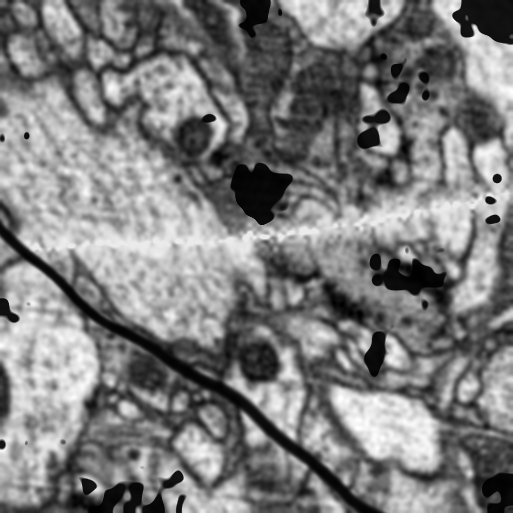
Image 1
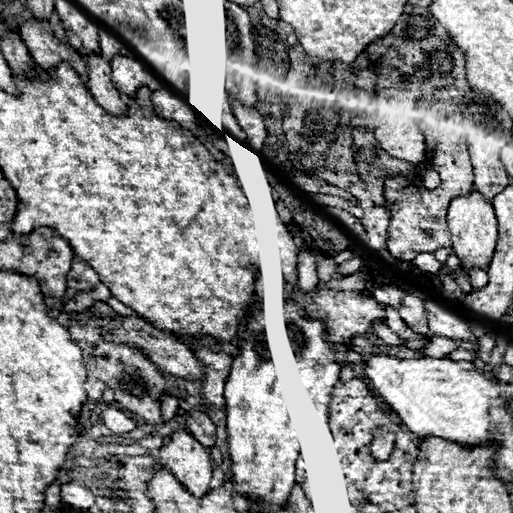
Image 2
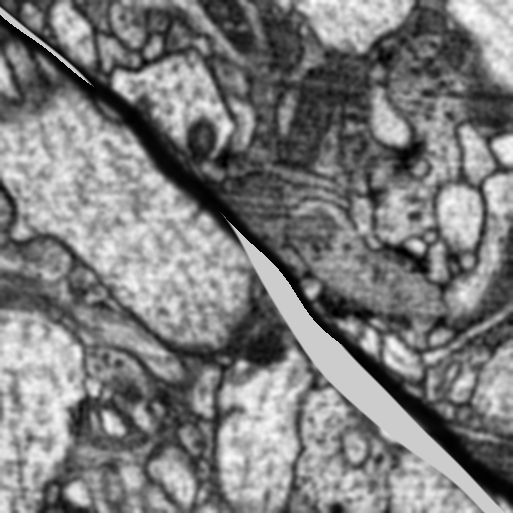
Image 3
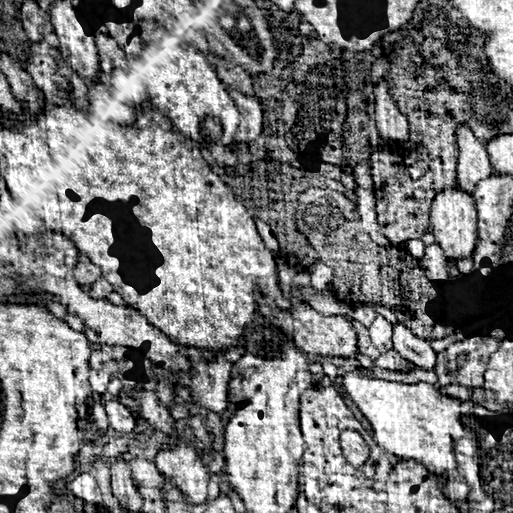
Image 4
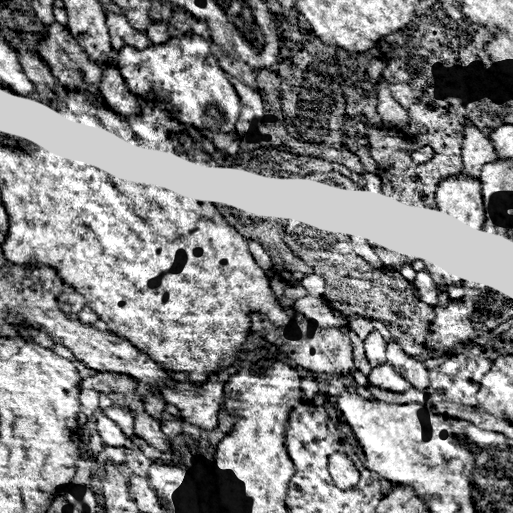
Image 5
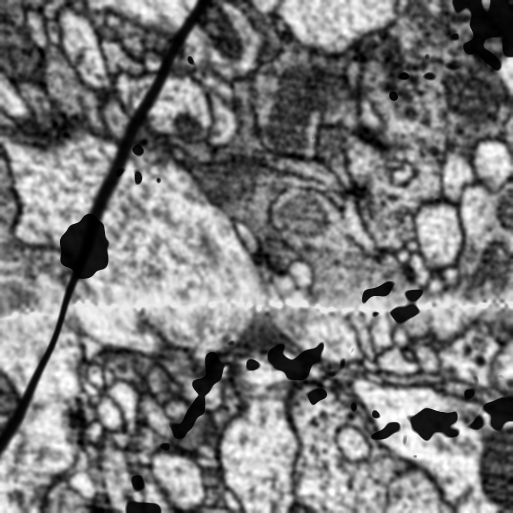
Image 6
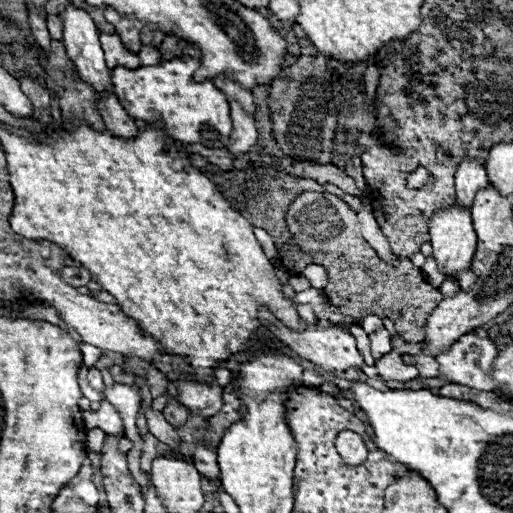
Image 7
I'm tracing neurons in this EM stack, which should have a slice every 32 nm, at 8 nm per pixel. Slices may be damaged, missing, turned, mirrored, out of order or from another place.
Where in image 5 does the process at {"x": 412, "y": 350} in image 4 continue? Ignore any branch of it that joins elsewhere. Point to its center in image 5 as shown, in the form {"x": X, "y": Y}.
{"x": 415, "y": 372}

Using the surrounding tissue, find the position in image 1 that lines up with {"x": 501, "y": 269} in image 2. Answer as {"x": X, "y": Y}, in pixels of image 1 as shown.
{"x": 478, "y": 265}

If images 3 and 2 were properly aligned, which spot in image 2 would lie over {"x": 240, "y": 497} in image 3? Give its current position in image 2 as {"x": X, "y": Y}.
{"x": 249, "y": 489}

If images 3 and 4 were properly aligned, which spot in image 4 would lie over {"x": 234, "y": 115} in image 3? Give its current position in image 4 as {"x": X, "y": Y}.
{"x": 240, "y": 106}

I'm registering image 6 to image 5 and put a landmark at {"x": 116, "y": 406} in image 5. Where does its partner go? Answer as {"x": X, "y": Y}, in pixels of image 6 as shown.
{"x": 121, "y": 386}

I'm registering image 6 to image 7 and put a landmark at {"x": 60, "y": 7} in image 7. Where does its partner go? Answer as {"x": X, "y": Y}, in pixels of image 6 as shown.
{"x": 59, "y": 12}

